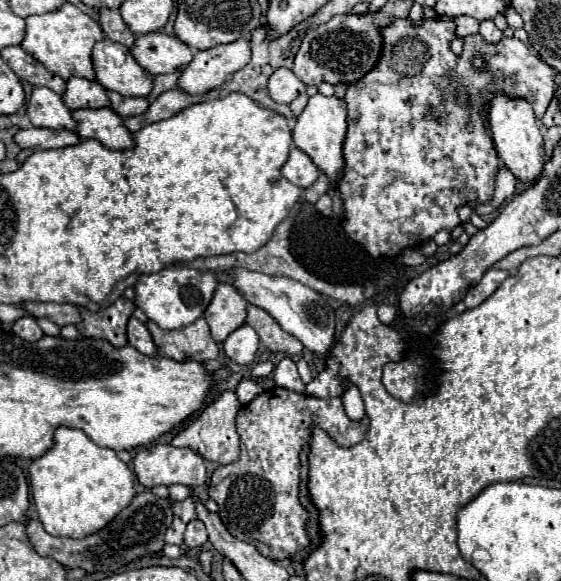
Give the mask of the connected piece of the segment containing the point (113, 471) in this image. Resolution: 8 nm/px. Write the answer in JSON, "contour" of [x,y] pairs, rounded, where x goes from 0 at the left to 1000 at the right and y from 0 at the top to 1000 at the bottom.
{"contour":[[[103,735],[96,745],[96,766],[50,804],[57,835],[57,859],[68,893],[89,921],[146,928],[178,914],[200,897],[239,855],[239,821],[225,797],[217,797],[207,776],[175,769],[150,742]]]}

